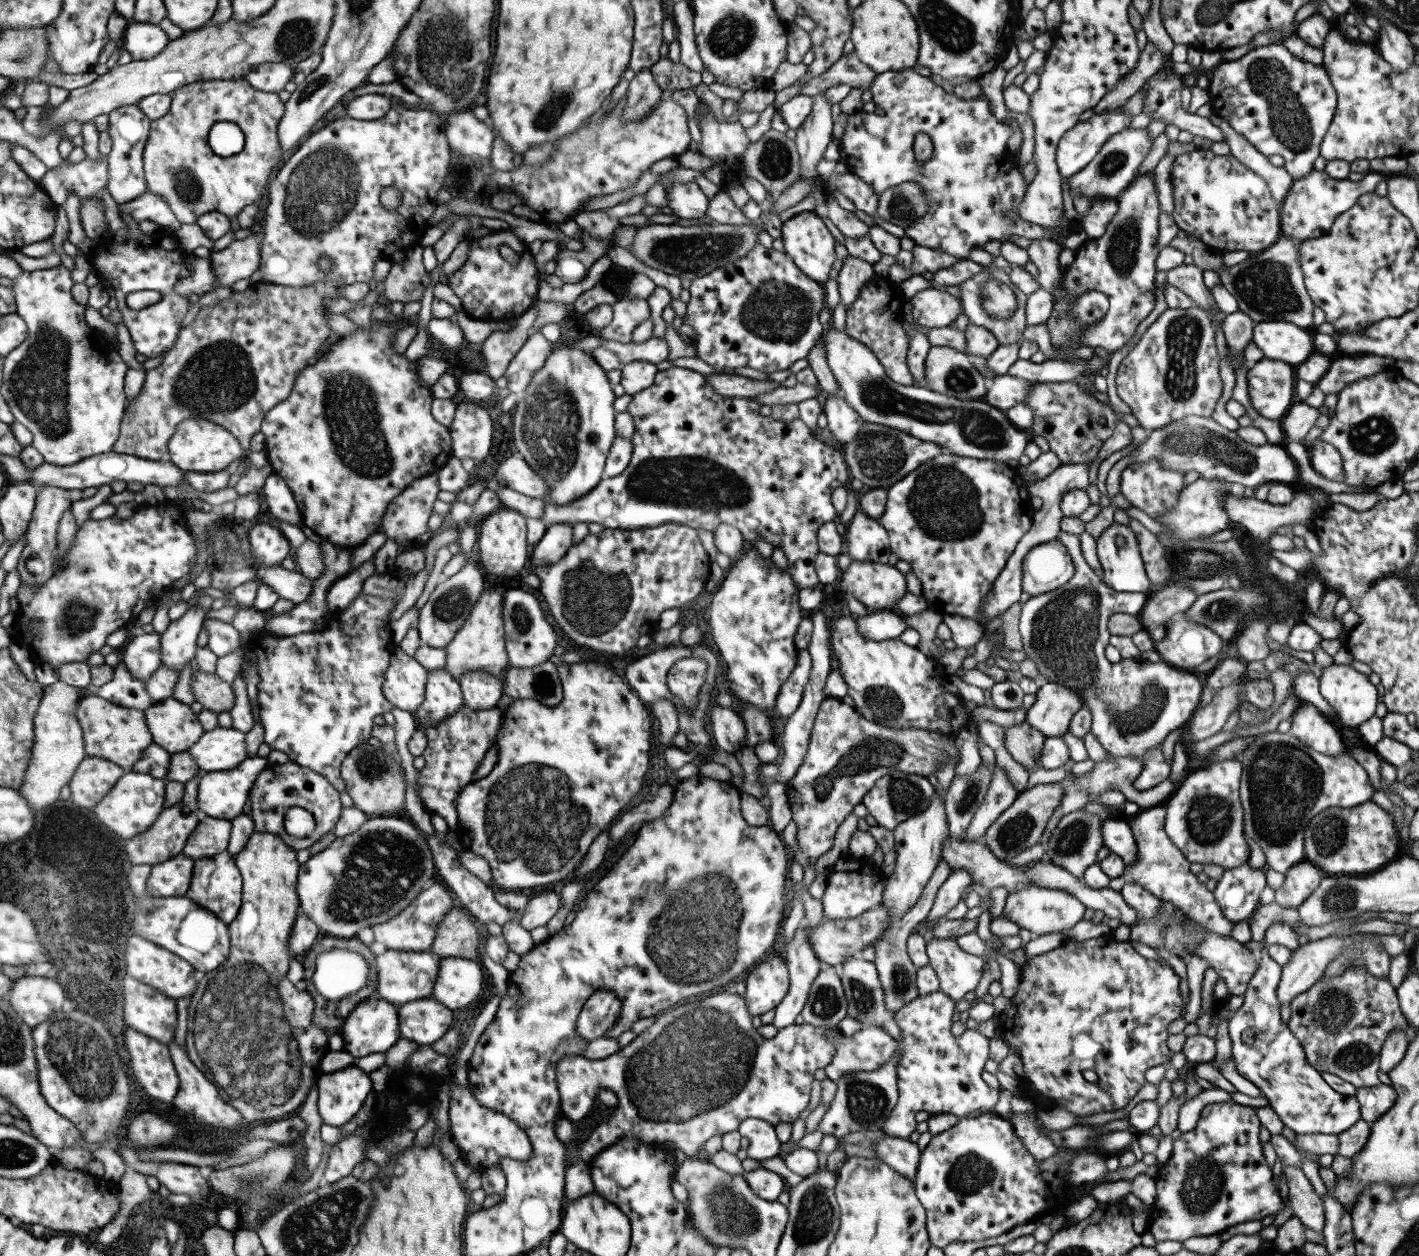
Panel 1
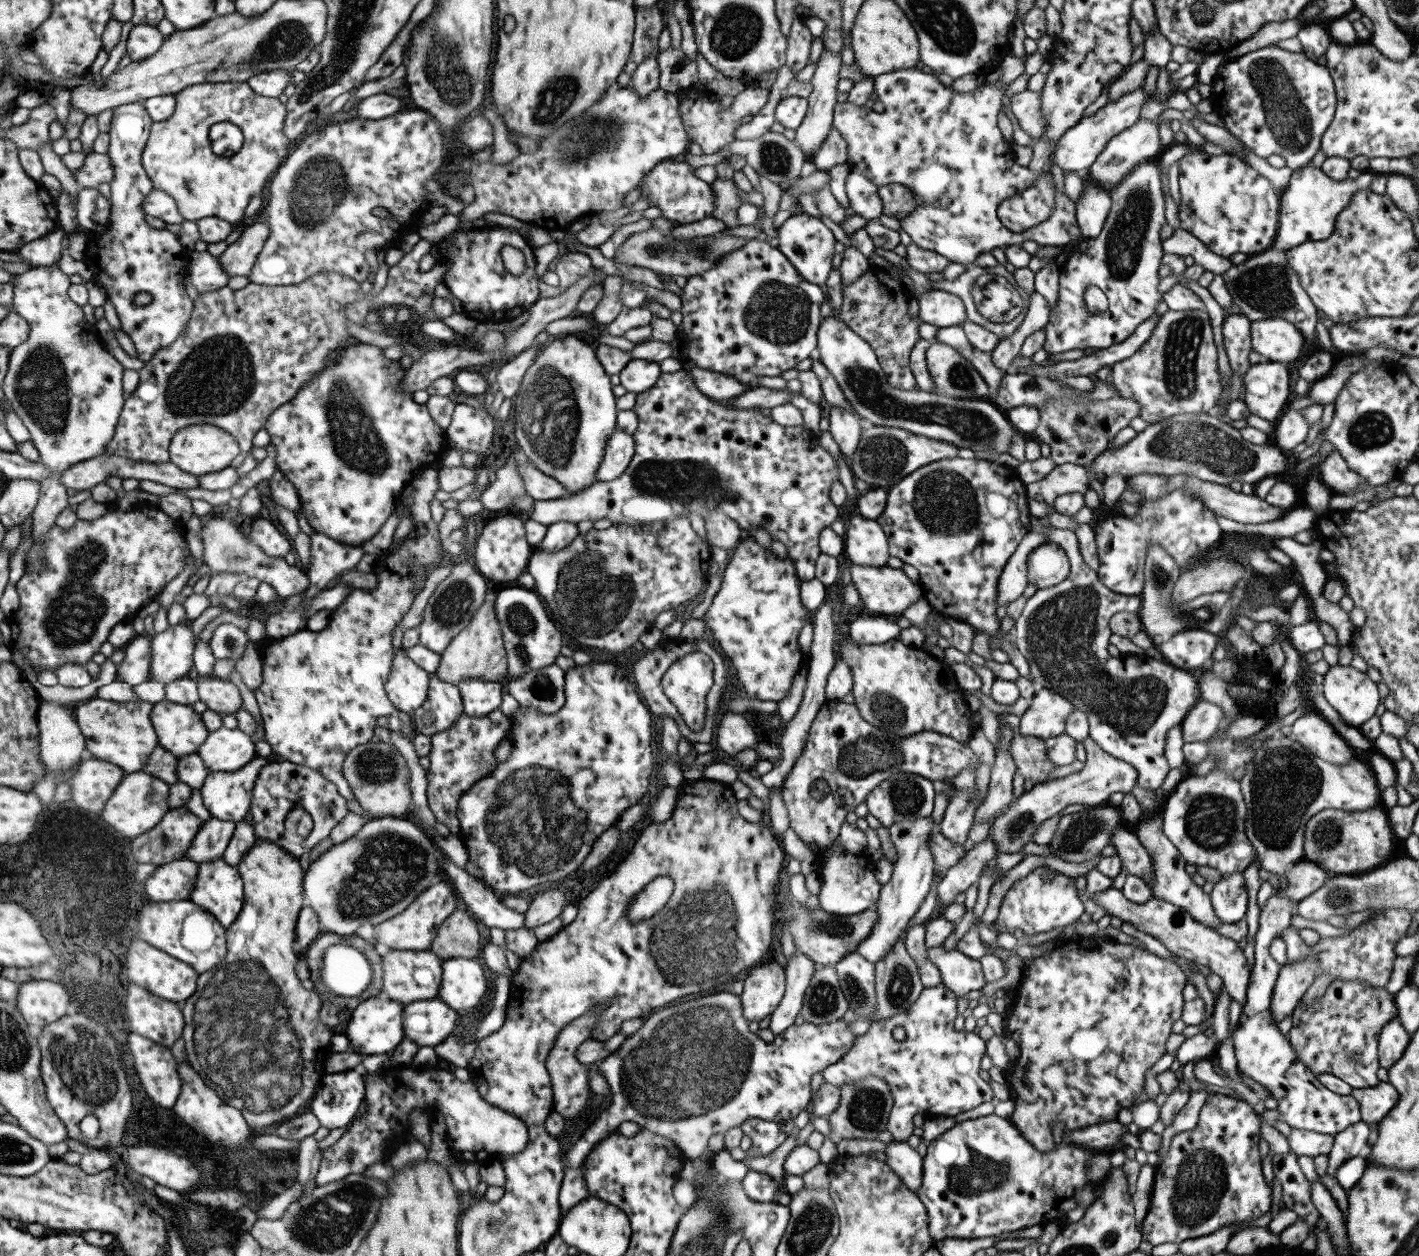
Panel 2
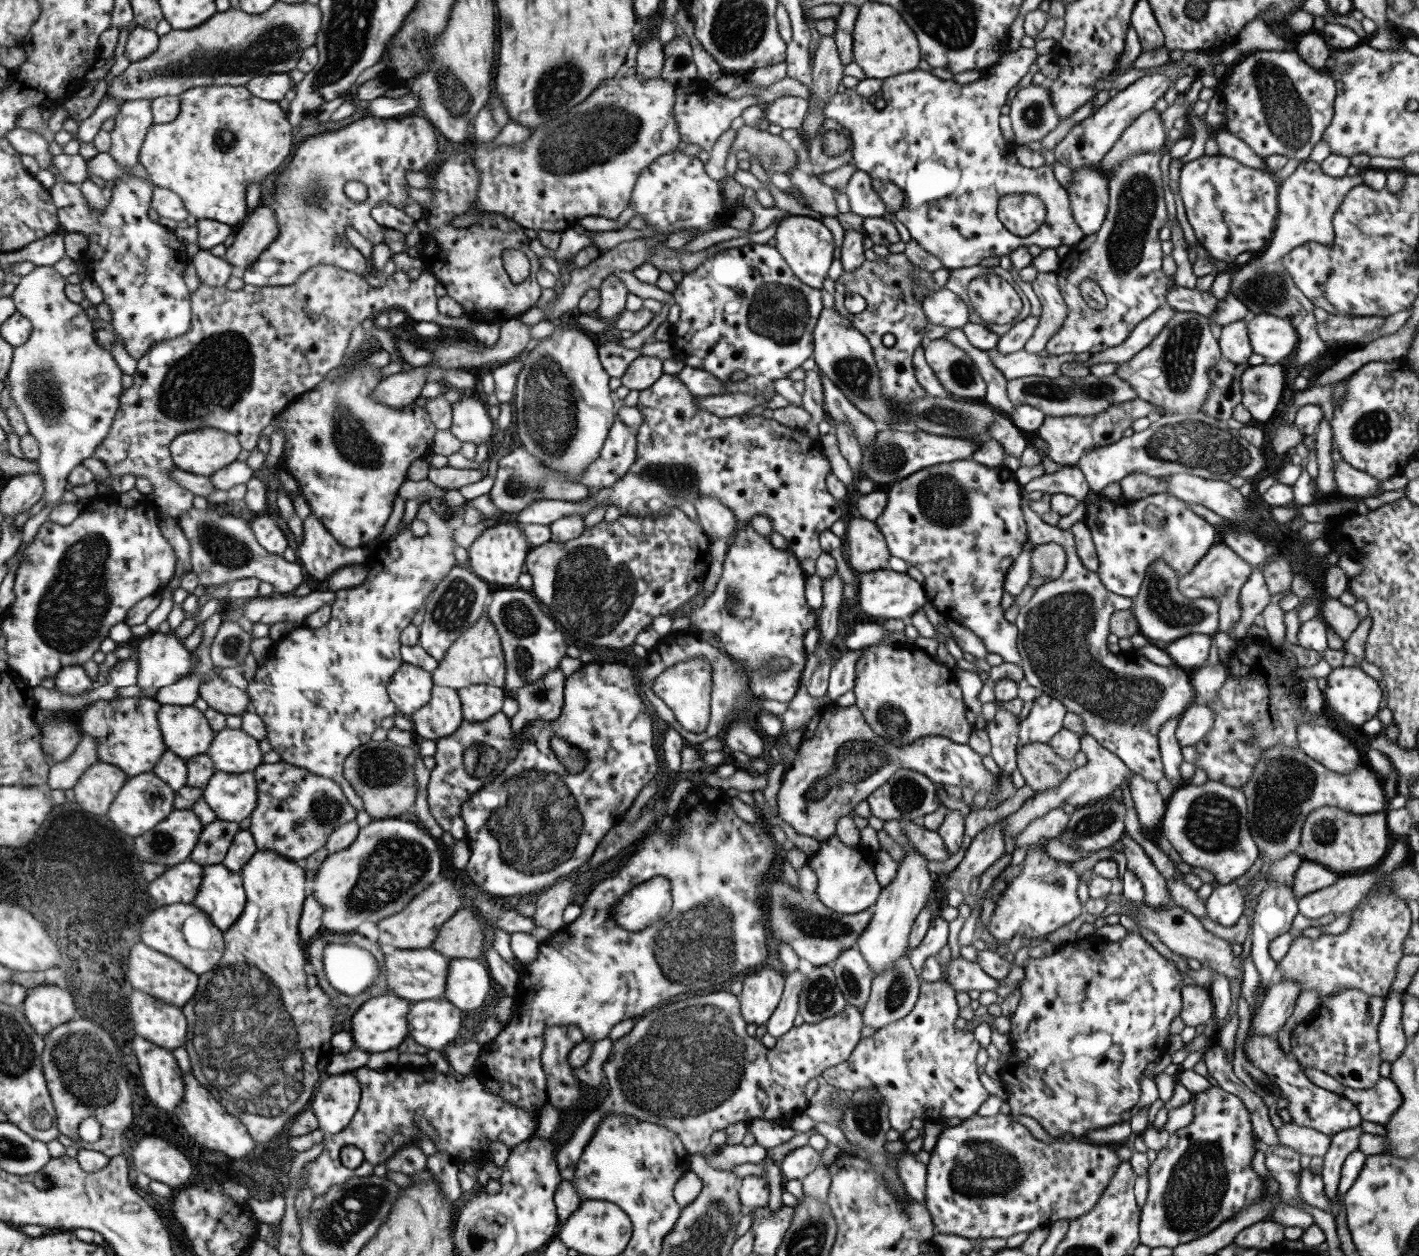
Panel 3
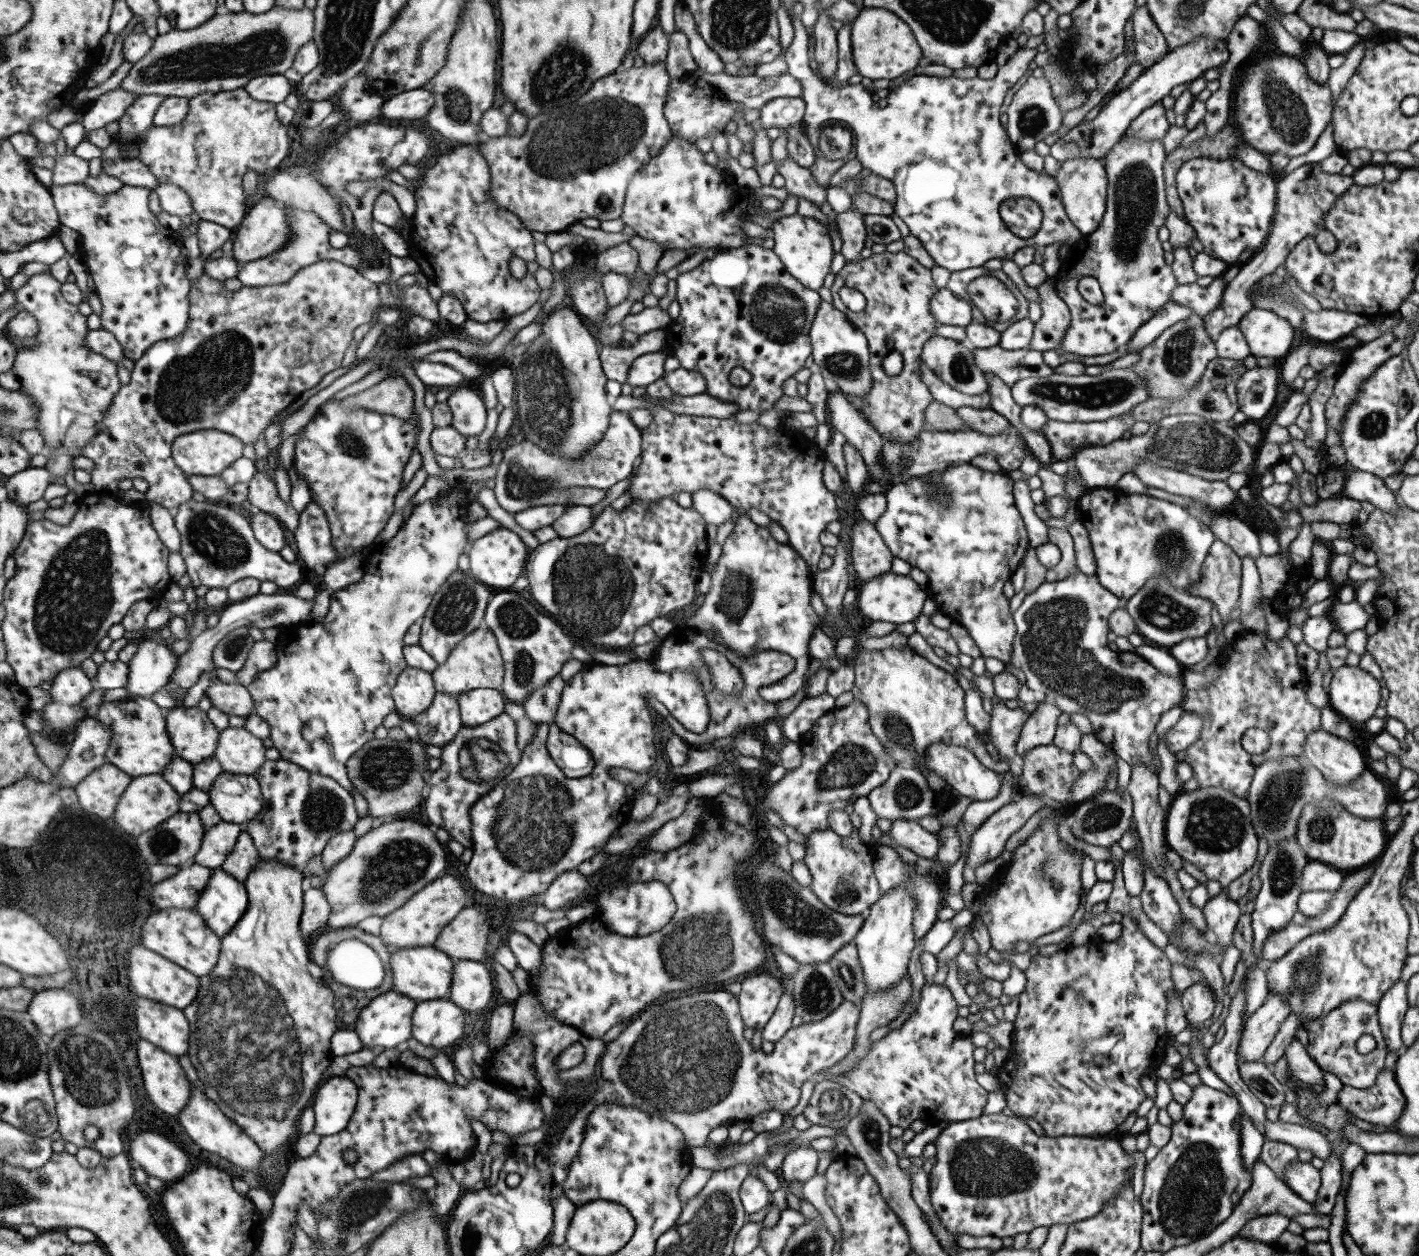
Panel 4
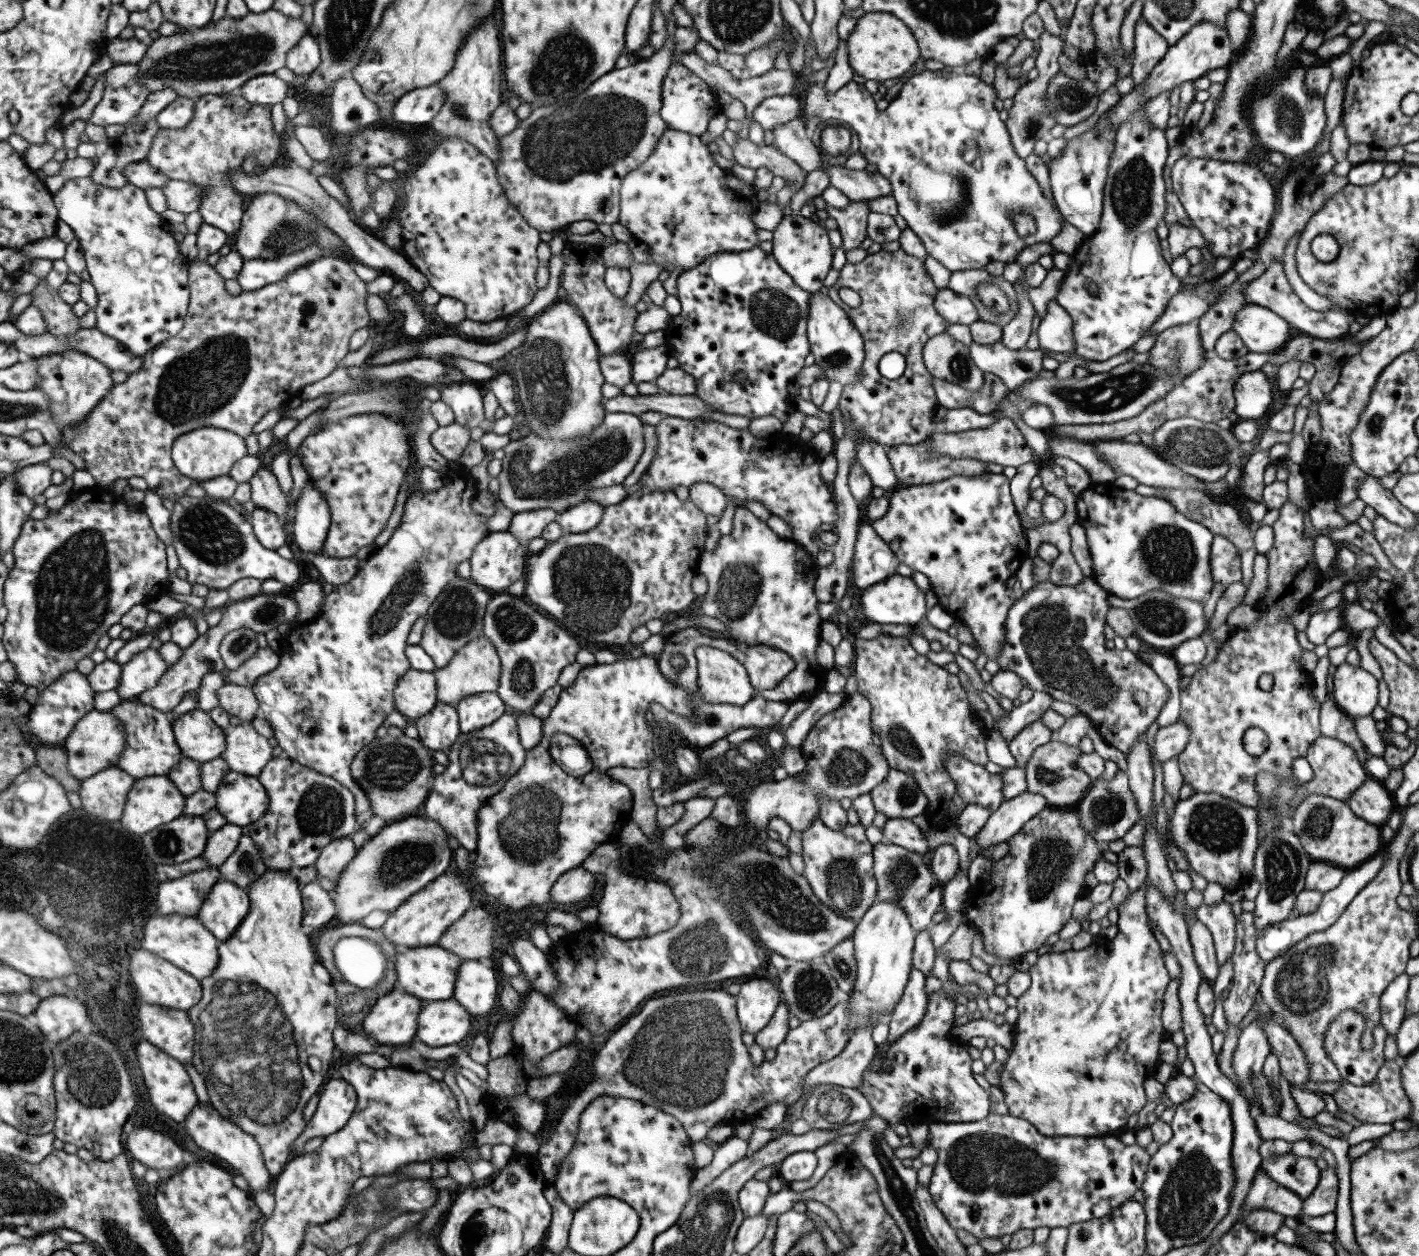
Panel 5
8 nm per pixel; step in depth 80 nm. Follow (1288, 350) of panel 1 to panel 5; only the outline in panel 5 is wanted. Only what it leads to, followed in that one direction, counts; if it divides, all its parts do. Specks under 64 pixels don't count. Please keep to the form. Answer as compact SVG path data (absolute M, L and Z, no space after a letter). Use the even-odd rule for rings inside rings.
M1247 302L1236 312L1231 329L1249 352L1269 354L1290 339L1289 326L1272 310Z

